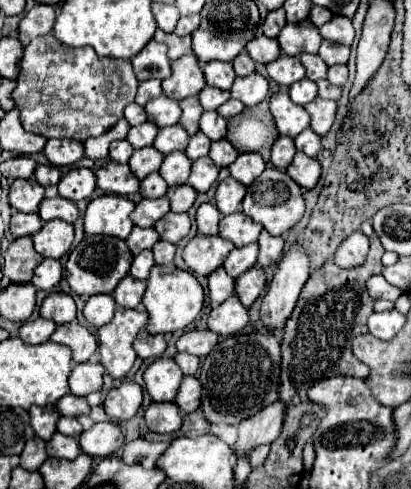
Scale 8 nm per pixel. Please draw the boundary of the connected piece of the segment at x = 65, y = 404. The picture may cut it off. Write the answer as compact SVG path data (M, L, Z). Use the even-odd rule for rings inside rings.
M72 393L64 395L58 403L56 403L60 415L66 415L66 417L80 417L80 415L88 415L90 413L90 407L86 403L84 397L76 397Z

